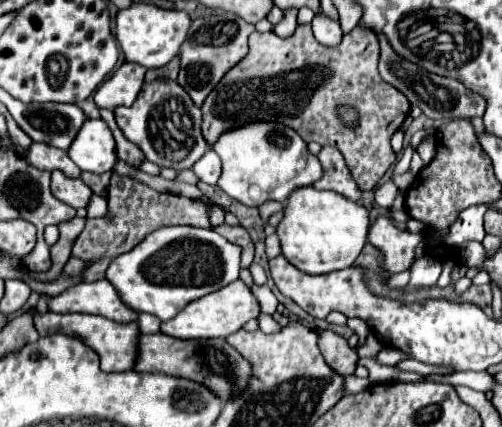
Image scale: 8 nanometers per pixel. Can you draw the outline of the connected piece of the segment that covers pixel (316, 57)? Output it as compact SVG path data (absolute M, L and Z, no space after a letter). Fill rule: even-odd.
M311 24L299 26L297 32L287 40L275 36L271 30L263 32L263 34L253 32L249 36L247 56L225 74L225 78L213 88L213 92L205 98L205 102L201 106L203 136L209 144L213 144L221 132L231 130L233 126L241 126L245 122L279 120L287 126L293 126L293 122L295 122L295 130L299 132L299 136L305 142L319 142L319 144L335 146L343 154L359 190L371 190L377 186L381 176L397 160L397 156L391 148L391 136L395 130L401 128L401 124L407 118L409 108L411 108L409 100L397 88L389 86L379 76L379 70L377 70L379 56L381 56L379 52L381 50L379 50L377 34L371 30L361 30L361 28L353 28L349 34L345 34L343 42L337 48L321 46L311 32ZM343 106L349 106L359 112L355 128L349 128L343 122L343 118L337 110Z

